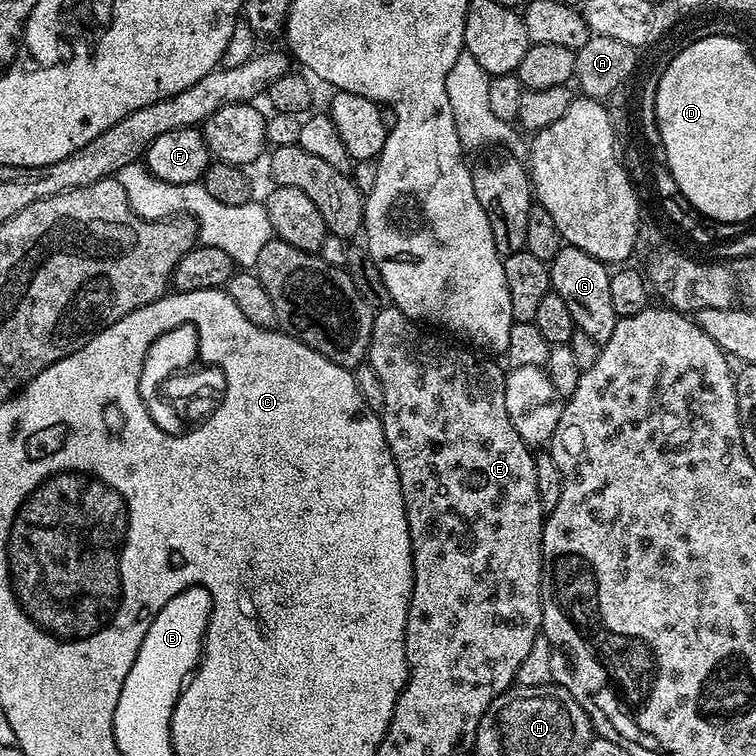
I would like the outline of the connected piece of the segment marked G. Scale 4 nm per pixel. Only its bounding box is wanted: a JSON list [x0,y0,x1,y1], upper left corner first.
[550,247,617,345]

